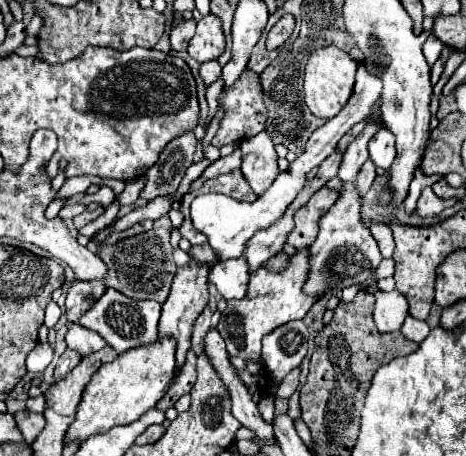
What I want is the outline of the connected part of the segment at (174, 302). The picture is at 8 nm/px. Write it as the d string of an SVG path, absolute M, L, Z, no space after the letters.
M192 261L186 267L180 267L174 277L170 295L168 295L166 303L162 305L162 317L160 317L160 325L158 325L160 337L158 339L162 341L164 337L172 337L176 341L176 373L180 371L180 365L184 365L186 353L190 351L190 337L194 331L194 323L208 303L208 271L210 271L210 265L196 263L196 261Z

